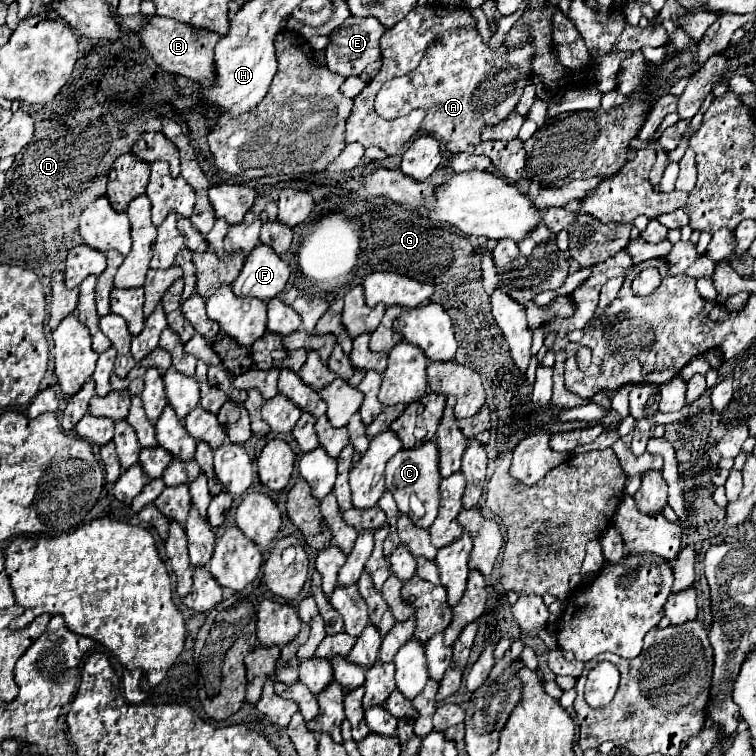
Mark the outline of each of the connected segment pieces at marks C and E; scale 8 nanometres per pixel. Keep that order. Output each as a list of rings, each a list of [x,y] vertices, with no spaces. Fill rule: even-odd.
[[[428,440],[426,444],[422,444],[416,450],[400,450],[388,464],[386,464],[386,490],[392,492],[394,500],[398,502],[398,510],[402,514],[410,514],[408,508],[408,498],[410,494],[416,494],[424,506],[426,506],[426,516],[424,520],[418,520],[416,524],[420,528],[430,528],[430,524],[434,522],[436,514],[438,514],[438,502],[440,502],[440,492],[438,492],[438,484],[440,484],[440,472],[438,472],[438,448],[434,440]]]
[[[350,16],[340,28],[336,28],[330,34],[330,42],[326,46],[326,66],[336,72],[336,74],[344,74],[344,76],[360,76],[364,72],[364,68],[376,60],[380,60],[380,38],[384,34],[382,24],[376,18],[356,18]]]

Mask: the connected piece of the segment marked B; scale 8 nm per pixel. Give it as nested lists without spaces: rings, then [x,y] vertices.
[[[144,16],[144,28],[138,30],[138,38],[142,46],[150,52],[152,60],[170,74],[180,74],[190,80],[196,80],[200,84],[212,84],[214,74],[214,46],[218,42],[218,34],[210,30],[196,30],[192,26],[186,26],[182,22],[162,18],[162,16]]]

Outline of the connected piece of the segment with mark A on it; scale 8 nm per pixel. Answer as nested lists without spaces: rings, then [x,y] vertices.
[[[462,26],[462,28],[446,30],[428,44],[424,58],[414,72],[402,76],[402,78],[392,78],[380,88],[380,92],[376,94],[376,112],[382,118],[398,118],[398,116],[408,114],[414,108],[422,108],[422,110],[426,110],[426,118],[422,120],[420,130],[416,134],[434,136],[452,154],[460,154],[460,152],[472,154],[474,146],[480,142],[482,128],[502,122],[506,118],[506,114],[516,110],[520,96],[526,88],[526,82],[534,74],[532,60],[536,54],[538,52],[534,46],[516,48],[516,46],[502,44],[498,50],[490,50],[488,44],[482,42],[482,36],[478,34],[476,28]]]

